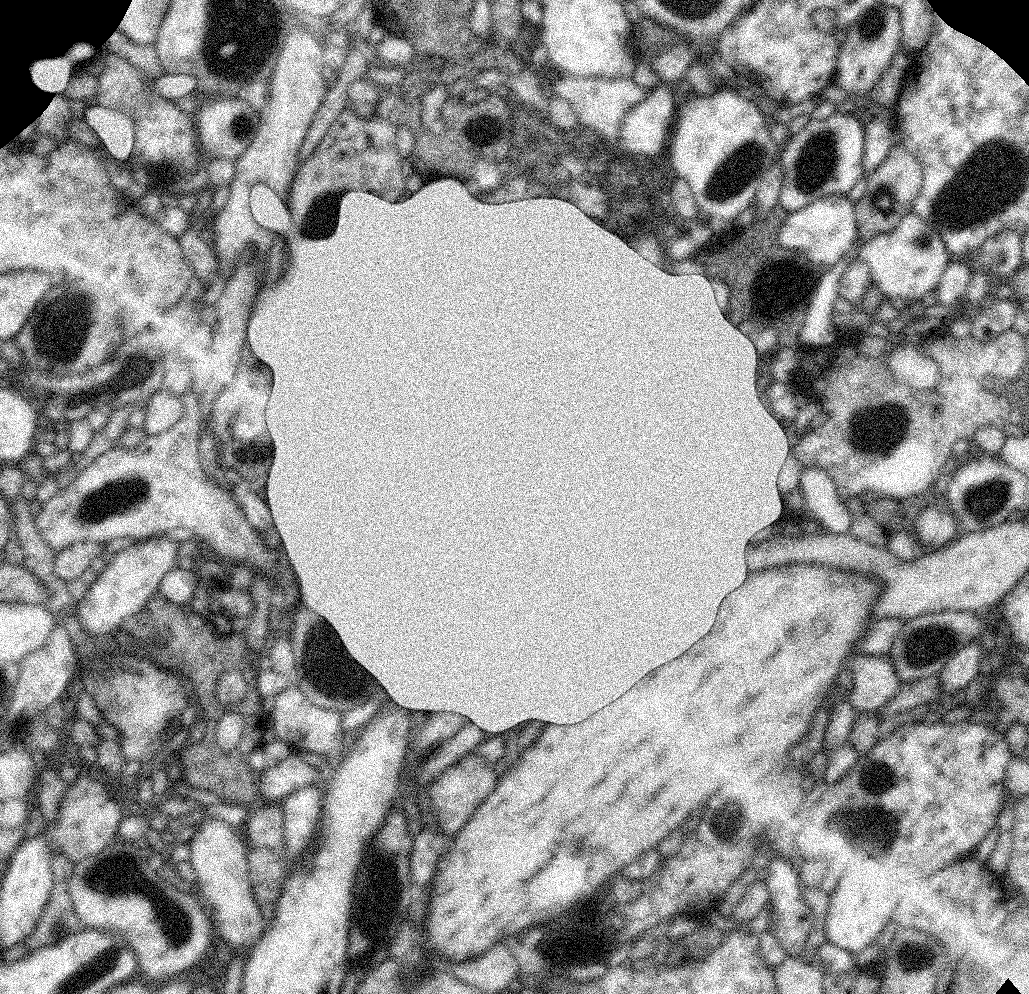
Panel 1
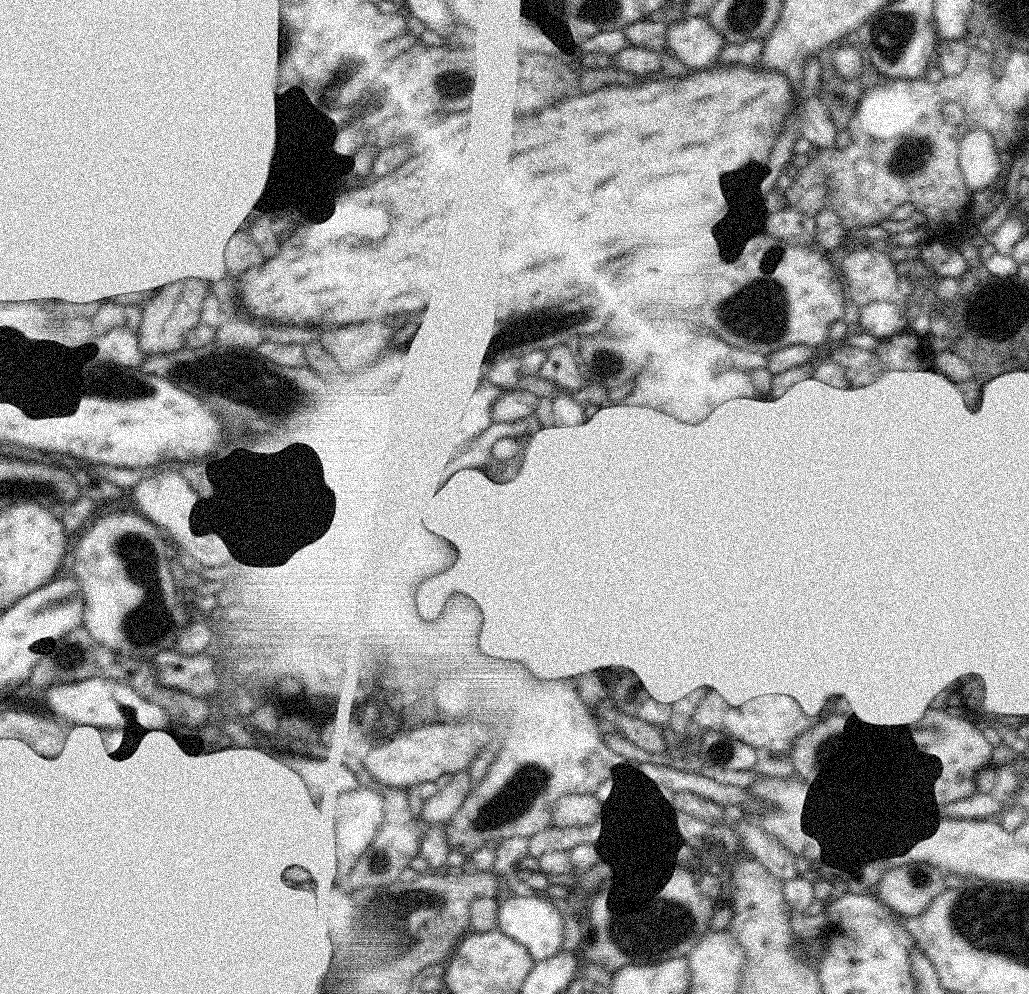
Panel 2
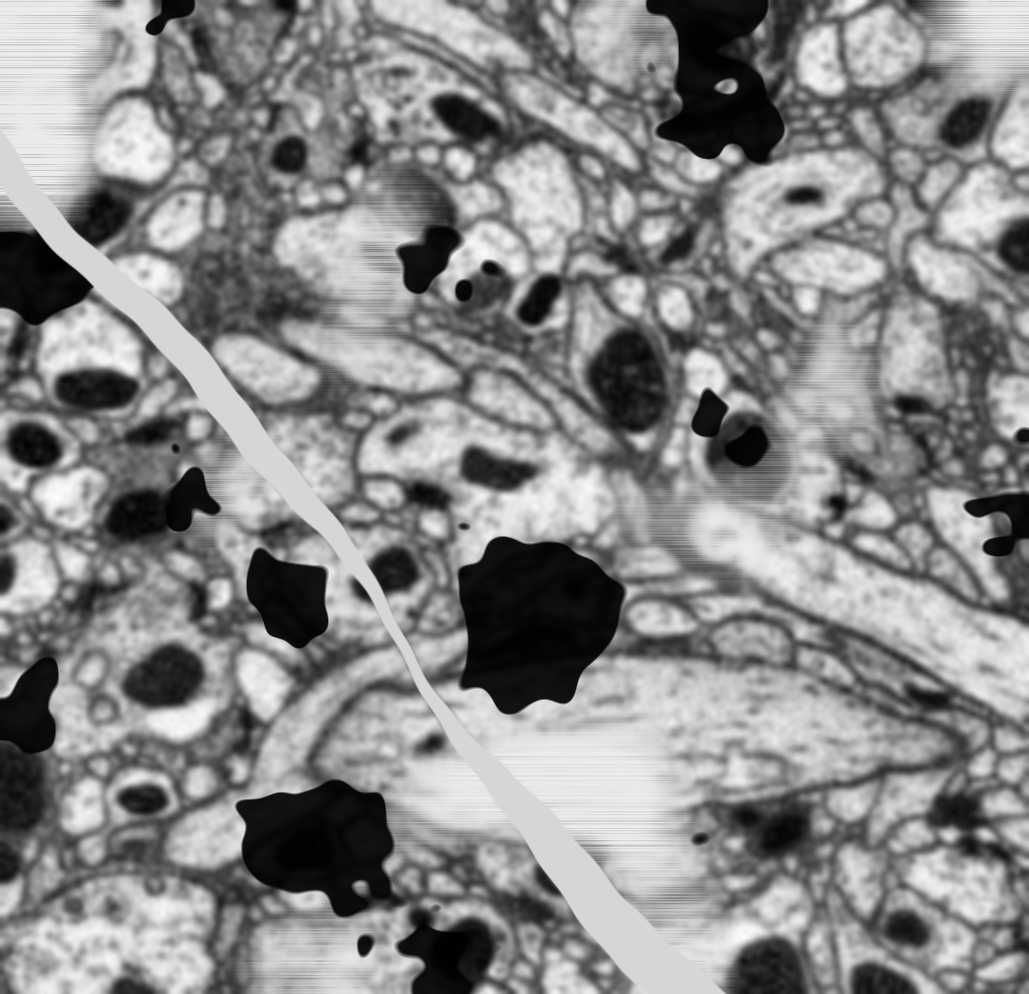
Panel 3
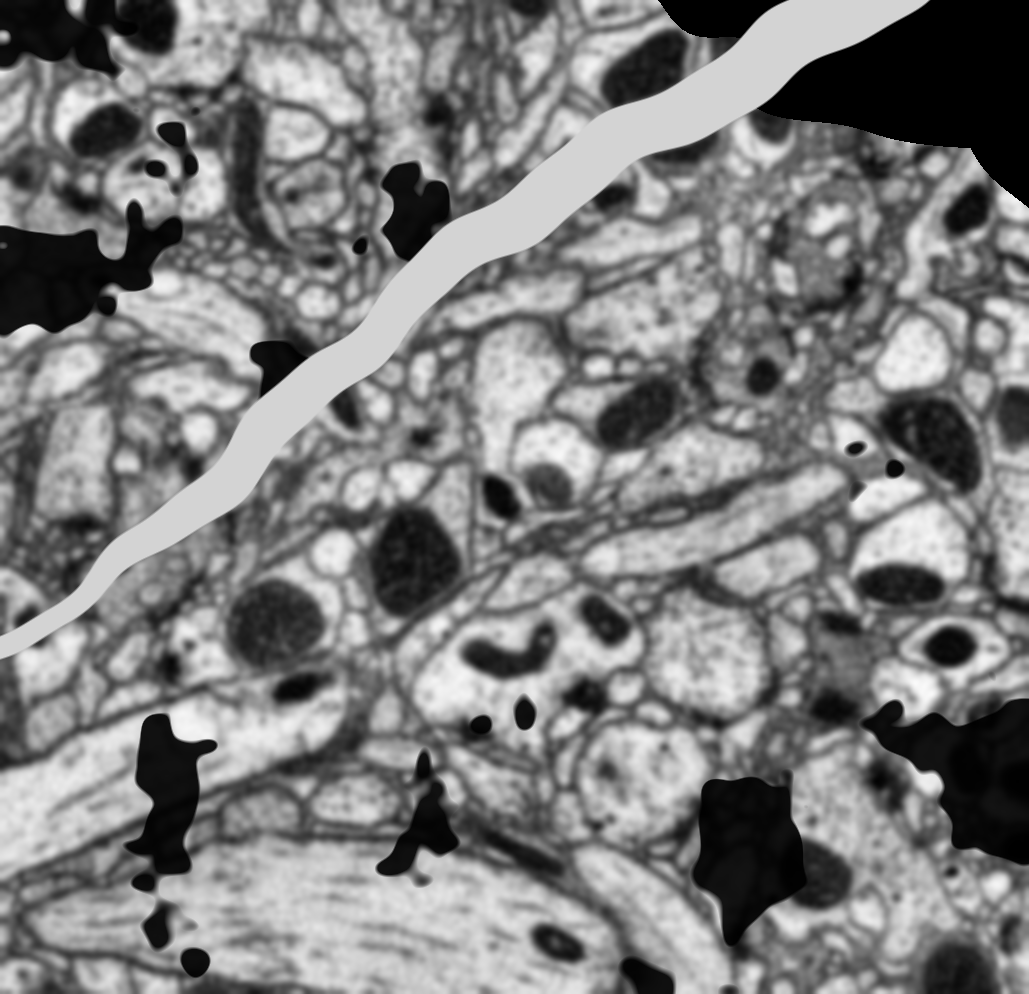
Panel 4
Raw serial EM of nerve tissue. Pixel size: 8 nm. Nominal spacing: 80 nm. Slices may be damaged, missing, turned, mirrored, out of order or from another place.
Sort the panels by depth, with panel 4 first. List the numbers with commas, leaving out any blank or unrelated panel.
4, 3, 1, 2

